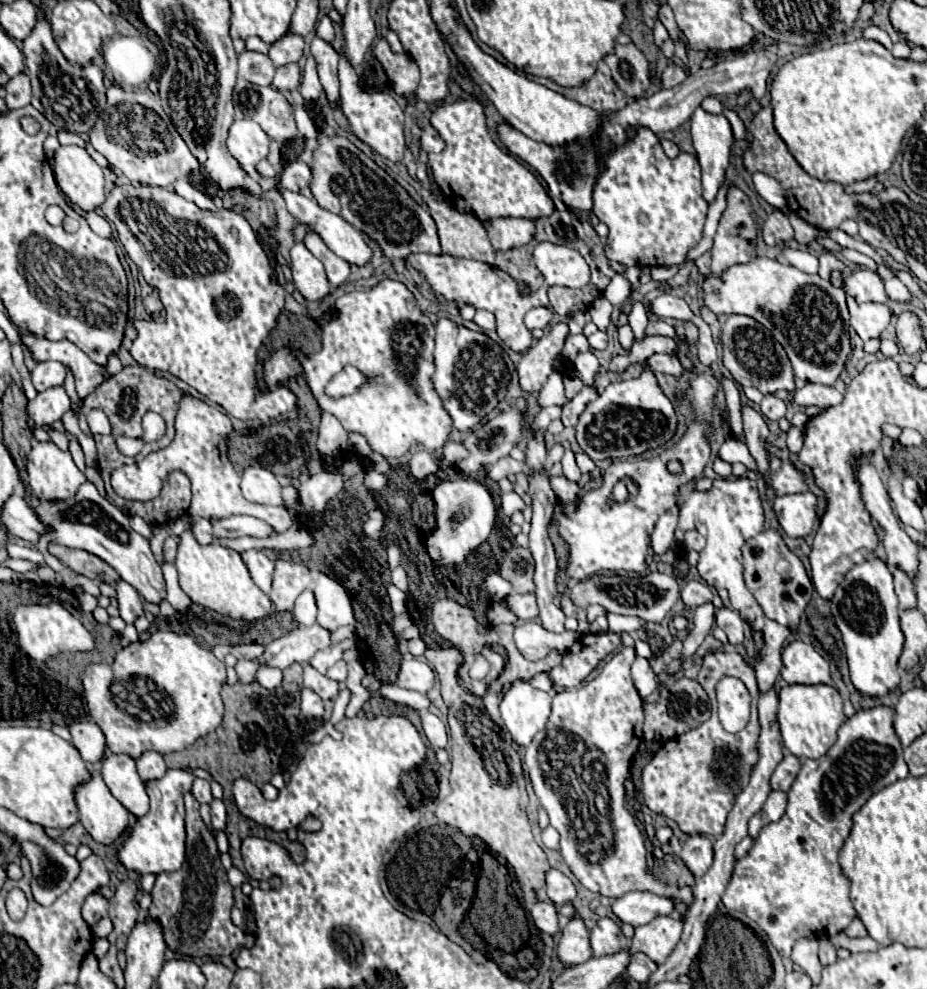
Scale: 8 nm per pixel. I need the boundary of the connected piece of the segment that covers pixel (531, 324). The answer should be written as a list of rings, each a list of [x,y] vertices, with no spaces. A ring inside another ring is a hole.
[[[533,307],[525,313],[525,325],[529,329],[535,329],[535,327],[541,327],[545,329],[553,319],[553,311],[549,307]]]

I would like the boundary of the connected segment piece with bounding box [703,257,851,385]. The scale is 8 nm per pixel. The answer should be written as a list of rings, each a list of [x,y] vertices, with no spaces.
[[[757,257],[751,263],[735,265],[721,279],[707,277],[705,305],[715,315],[747,315],[765,325],[773,337],[785,347],[793,365],[795,377],[819,385],[833,385],[849,357],[849,311],[845,293],[823,281],[819,275],[809,275],[793,265],[783,265],[769,257]]]

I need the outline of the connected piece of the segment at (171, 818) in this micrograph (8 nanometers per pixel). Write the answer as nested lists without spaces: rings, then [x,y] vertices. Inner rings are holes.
[[[169,769],[163,779],[147,783],[147,795],[151,799],[151,809],[145,817],[139,817],[131,835],[123,841],[119,849],[119,861],[141,875],[177,871],[185,861],[185,807],[183,795],[191,789],[195,775],[189,769]]]

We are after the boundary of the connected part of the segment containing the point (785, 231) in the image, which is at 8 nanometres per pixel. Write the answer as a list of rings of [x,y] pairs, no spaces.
[[[779,209],[769,213],[765,225],[763,225],[763,239],[767,245],[781,245],[793,239],[793,227],[789,225],[789,217],[783,215]]]

